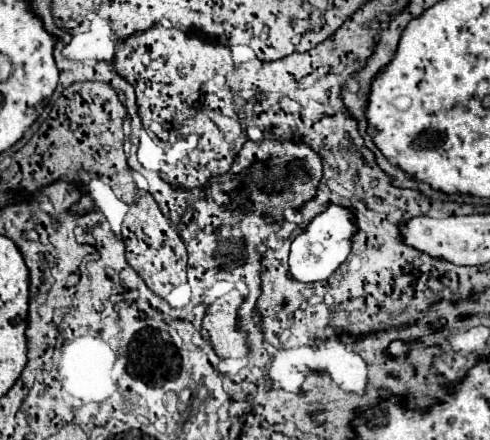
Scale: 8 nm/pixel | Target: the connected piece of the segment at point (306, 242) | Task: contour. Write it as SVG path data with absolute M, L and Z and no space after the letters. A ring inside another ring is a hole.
M329 202L327 208L317 214L303 232L299 232L291 242L289 252L289 272L295 280L307 282L321 282L327 280L349 256L351 252L351 238L357 234L357 216L355 208L345 208L339 204Z

